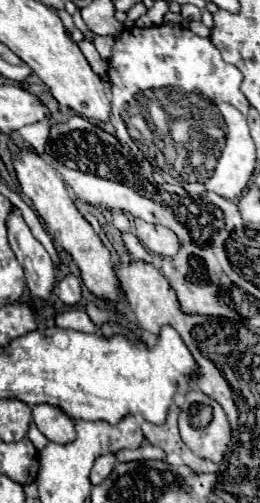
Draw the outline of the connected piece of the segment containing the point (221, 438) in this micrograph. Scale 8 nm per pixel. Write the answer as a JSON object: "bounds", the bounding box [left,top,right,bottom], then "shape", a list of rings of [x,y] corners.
{"bounds":[178,392,230,464],"shape":[[[190,392],[188,400],[208,404],[212,408],[212,420],[206,428],[192,428],[188,410],[180,412],[178,424],[180,424],[180,436],[184,444],[200,458],[212,460],[214,464],[220,464],[224,458],[224,452],[230,442],[230,424],[228,418],[218,402],[214,402],[208,396],[202,396],[200,392]]]}

